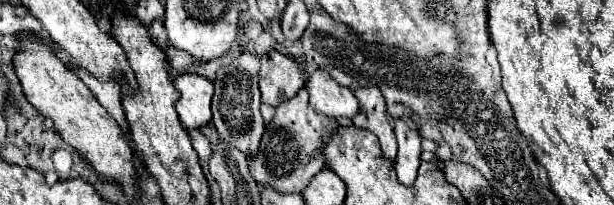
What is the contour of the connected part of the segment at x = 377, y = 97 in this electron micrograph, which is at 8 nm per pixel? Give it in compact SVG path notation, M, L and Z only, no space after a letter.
M365 86L357 88L353 94L361 106L359 112L353 116L353 124L359 128L371 130L379 138L385 158L395 160L397 140L395 140L395 132L393 132L393 126L385 108L385 98L381 91L377 86Z

